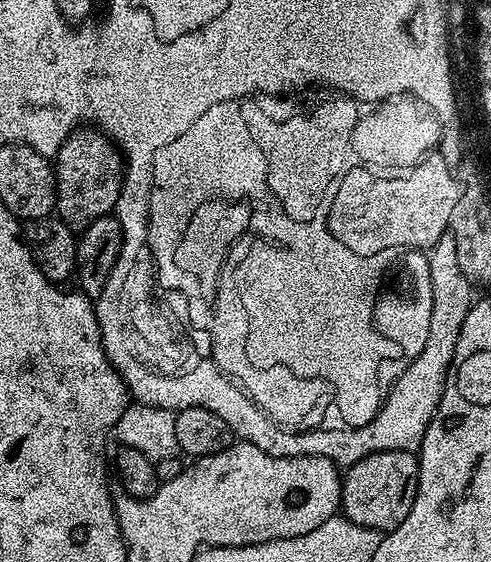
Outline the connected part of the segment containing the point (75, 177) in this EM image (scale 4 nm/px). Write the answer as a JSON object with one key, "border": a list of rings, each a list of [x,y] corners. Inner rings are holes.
{"border":[[[77,129],[68,135],[54,157],[56,172],[54,211],[58,218],[76,233],[98,221],[98,217],[115,212],[126,170],[126,160],[120,148],[104,134],[103,130],[84,130]]]}

